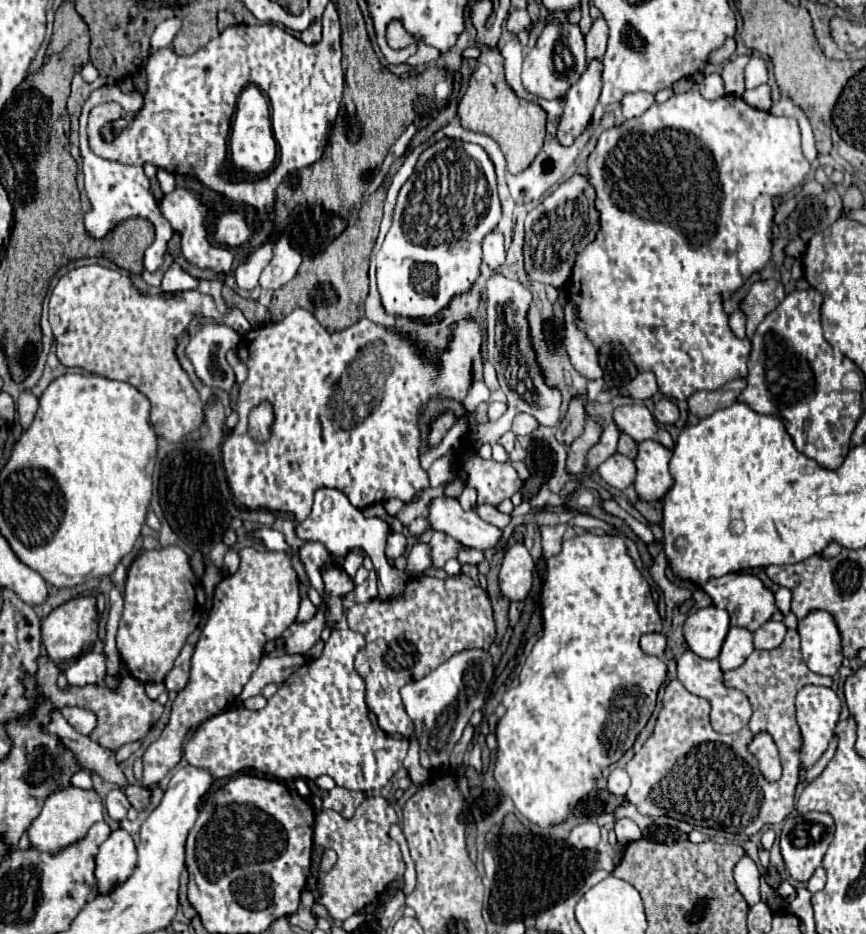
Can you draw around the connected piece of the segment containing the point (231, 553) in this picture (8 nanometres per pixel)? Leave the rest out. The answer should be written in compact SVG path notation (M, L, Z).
M230 549L226 552L224 556L224 565L228 568L230 574L234 574L240 564L240 558L236 550Z

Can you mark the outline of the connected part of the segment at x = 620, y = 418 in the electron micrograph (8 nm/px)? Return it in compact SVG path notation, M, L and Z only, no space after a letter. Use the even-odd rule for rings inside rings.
M630 404L630 406L620 406L614 412L614 422L618 424L618 428L622 432L626 432L628 436L632 436L636 442L644 442L644 440L654 440L658 444L662 444L664 448L672 450L674 448L674 440L668 434L668 430L658 428L654 416L650 414L650 410L644 404Z

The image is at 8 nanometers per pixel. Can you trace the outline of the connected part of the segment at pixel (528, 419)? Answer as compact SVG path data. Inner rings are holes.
M518 414L512 424L512 432L518 436L530 436L534 430L538 430L538 422L534 416L528 414Z

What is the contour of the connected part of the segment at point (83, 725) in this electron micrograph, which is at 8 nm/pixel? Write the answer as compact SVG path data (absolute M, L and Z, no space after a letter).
M66 706L62 708L64 718L80 732L80 734L92 734L92 730L98 724L98 718L94 712L86 710L86 708L78 708L78 706Z

